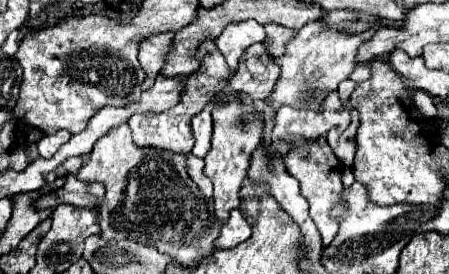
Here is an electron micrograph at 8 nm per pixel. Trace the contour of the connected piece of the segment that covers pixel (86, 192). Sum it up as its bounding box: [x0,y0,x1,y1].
[41,174,105,208]

